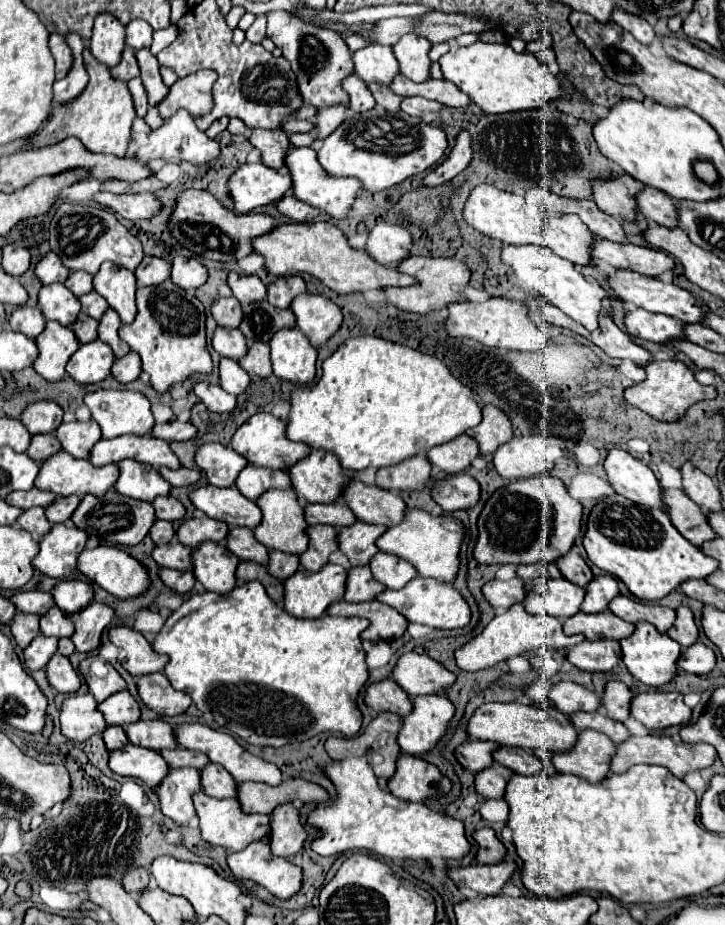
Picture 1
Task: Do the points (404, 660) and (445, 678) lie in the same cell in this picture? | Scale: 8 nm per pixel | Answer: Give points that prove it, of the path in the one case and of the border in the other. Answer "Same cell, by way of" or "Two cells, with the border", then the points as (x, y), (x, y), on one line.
Same cell, by way of (434, 671)

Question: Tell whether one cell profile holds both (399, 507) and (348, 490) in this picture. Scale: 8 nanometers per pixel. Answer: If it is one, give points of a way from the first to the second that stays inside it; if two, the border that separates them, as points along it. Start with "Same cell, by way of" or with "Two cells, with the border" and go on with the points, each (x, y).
Same cell, by way of (374, 493)

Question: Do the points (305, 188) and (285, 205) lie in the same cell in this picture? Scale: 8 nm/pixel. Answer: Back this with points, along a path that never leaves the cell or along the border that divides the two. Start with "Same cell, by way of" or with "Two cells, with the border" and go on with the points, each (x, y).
Two cells, with the border (291, 193), (297, 199), (303, 201), (303, 203), (317, 207), (318, 210), (323, 212), (323, 215)

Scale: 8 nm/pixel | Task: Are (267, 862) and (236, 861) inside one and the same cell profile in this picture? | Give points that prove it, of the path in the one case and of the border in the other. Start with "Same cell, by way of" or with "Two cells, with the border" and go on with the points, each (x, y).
Same cell, by way of (252, 865)

